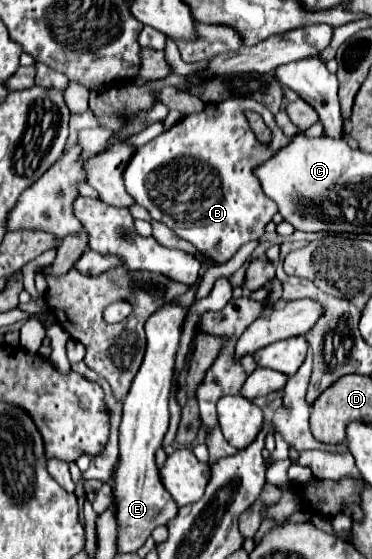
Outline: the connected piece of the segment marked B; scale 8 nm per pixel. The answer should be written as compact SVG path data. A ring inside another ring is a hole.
M250 98L222 100L218 104L206 104L202 112L184 116L170 130L166 130L152 142L138 148L136 156L132 156L128 164L128 170L124 172L124 184L128 194L136 200L136 204L144 206L154 220L166 224L180 238L188 240L198 252L224 264L240 250L240 246L244 246L250 240L258 240L264 234L266 224L272 222L274 214L278 212L278 206L272 200L268 200L268 196L262 192L260 182L254 176L254 170L272 156L276 156L276 152L282 150L286 144L288 138L276 126L274 114L262 102ZM244 110L254 110L264 118L266 126L272 130L270 146L262 146L256 140L244 116Z

